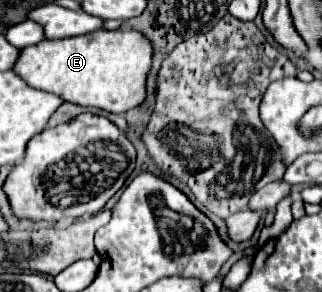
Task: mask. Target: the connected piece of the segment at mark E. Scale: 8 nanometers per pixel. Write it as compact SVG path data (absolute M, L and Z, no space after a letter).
M98 29L90 35L40 41L20 51L16 73L36 89L66 97L68 103L96 107L110 113L126 113L146 99L146 79L152 67L152 43L140 31L106 31Z

